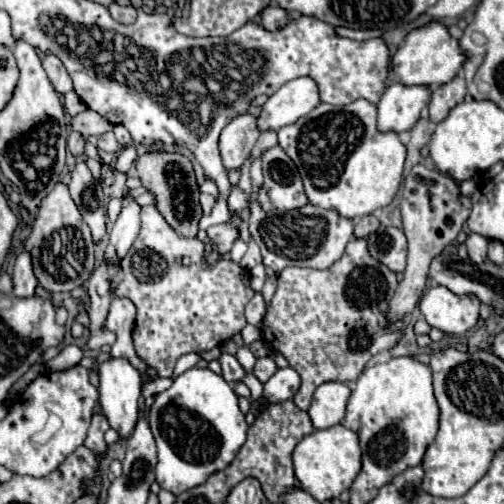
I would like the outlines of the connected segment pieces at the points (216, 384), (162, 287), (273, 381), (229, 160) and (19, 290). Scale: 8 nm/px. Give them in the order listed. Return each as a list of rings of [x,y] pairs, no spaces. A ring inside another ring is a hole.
[[[189,368],[173,380],[169,390],[157,394],[149,410],[149,424],[159,456],[157,484],[175,496],[227,468],[247,438],[247,422],[237,406],[237,394],[223,376],[209,368]]]
[[[155,206],[141,208],[141,232],[131,252],[121,260],[123,280],[115,296],[127,296],[135,304],[135,352],[153,366],[161,378],[173,376],[175,362],[183,354],[207,352],[221,346],[247,324],[243,310],[253,298],[247,272],[225,258],[211,266],[203,252],[203,242],[179,236]]]
[[[287,366],[287,368],[279,368],[265,384],[263,384],[263,396],[269,402],[285,402],[289,398],[295,396],[295,392],[301,386],[301,378],[299,374]]]
[[[245,112],[233,118],[219,136],[219,152],[225,168],[239,168],[251,154],[261,130],[257,126],[257,116]]]
[[[23,250],[23,254],[17,256],[15,266],[13,266],[13,296],[33,296],[35,294],[35,286],[37,286],[37,278],[33,274],[33,266],[31,266],[31,254],[27,250]]]

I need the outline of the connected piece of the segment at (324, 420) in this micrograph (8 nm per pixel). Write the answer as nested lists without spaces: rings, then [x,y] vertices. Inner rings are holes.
[[[323,382],[311,400],[309,406],[309,418],[315,428],[329,428],[343,420],[345,416],[345,404],[351,390],[347,384],[341,382]]]

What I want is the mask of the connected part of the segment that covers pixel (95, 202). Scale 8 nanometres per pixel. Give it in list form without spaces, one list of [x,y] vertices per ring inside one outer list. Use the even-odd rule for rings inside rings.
[[[83,160],[71,172],[69,190],[71,190],[71,198],[79,206],[83,220],[89,224],[95,242],[99,242],[105,236],[107,206],[105,206],[105,196],[103,196],[103,188],[99,180],[93,178],[91,170],[87,168]]]

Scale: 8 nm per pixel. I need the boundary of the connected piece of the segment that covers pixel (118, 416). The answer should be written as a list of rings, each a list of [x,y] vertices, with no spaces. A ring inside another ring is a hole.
[[[111,358],[101,364],[99,380],[101,410],[109,426],[119,432],[119,438],[127,440],[139,416],[141,376],[127,360]]]

